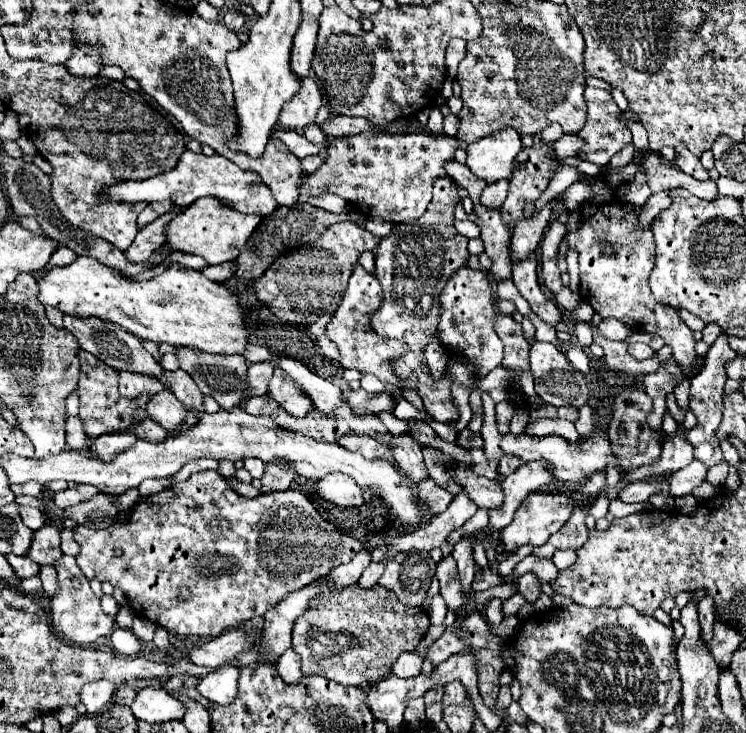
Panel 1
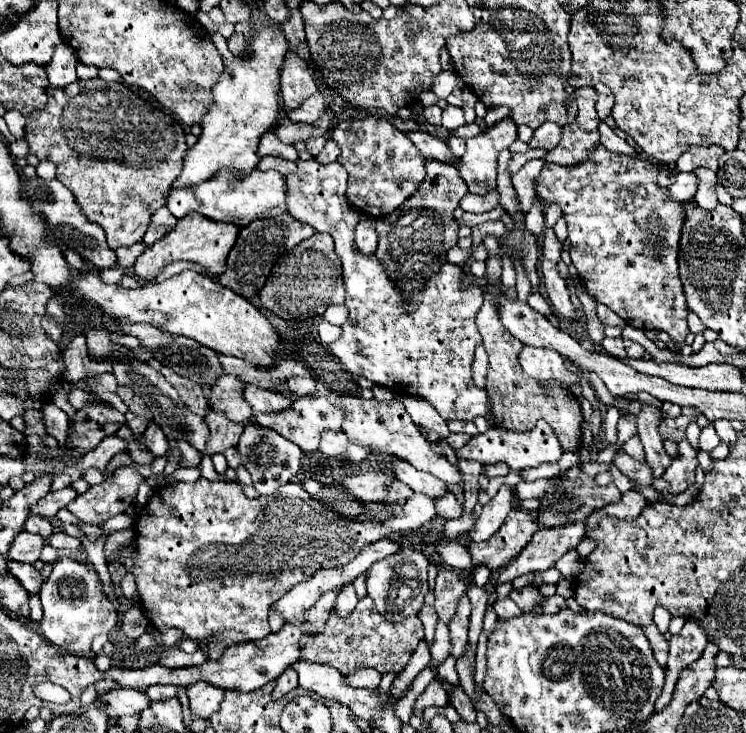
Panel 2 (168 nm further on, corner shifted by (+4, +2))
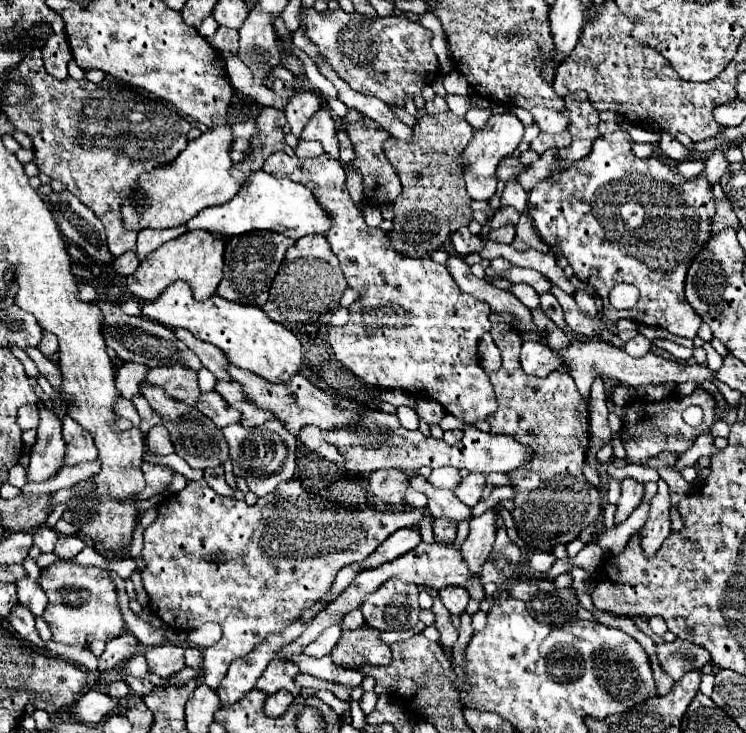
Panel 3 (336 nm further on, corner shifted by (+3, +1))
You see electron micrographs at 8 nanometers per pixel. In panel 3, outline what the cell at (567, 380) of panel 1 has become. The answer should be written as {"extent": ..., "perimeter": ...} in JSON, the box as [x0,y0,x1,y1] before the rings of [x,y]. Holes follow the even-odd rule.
{"extent":[520,342,560,378],"perimeter":[[[524,342],[520,352],[520,364],[526,374],[544,378],[560,366],[560,358],[556,358],[556,352],[542,342]]]}

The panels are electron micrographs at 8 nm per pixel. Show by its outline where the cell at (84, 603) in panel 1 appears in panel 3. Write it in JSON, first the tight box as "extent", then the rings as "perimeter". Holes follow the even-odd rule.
{"extent":[38,560,124,646],"perimeter":[[[56,560],[54,564],[50,564],[48,568],[42,570],[42,574],[38,578],[38,584],[44,590],[44,594],[48,596],[48,606],[42,614],[42,618],[50,626],[54,642],[88,646],[94,640],[108,642],[108,640],[112,640],[112,638],[116,638],[124,632],[124,620],[122,620],[122,614],[120,614],[120,608],[118,608],[116,584],[110,580],[110,574],[106,570],[96,568],[96,566],[80,566],[76,562]]]}

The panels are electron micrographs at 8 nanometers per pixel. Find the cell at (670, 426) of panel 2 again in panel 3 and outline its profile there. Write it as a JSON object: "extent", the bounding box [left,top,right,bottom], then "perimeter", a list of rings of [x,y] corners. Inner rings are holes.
{"extent":[620,386,716,464],"perimeter":[[[696,386],[696,390],[690,396],[672,394],[660,402],[640,402],[638,416],[636,416],[636,402],[630,402],[626,406],[626,414],[622,418],[622,432],[620,432],[620,438],[626,450],[626,460],[632,464],[646,464],[650,458],[658,456],[660,452],[670,452],[670,454],[686,452],[700,434],[706,434],[712,428],[716,420],[714,406],[716,406],[714,396],[706,392],[702,386]],[[692,404],[704,410],[704,422],[698,428],[692,428],[682,420],[682,412]]]}

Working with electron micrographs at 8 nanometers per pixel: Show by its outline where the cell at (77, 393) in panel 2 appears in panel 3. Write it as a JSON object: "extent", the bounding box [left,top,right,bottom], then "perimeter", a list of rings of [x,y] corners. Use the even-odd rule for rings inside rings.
{"extent":[114,398,140,428],"perimeter":[[[120,398],[118,402],[116,402],[116,406],[114,406],[114,410],[116,410],[116,414],[118,416],[122,416],[122,418],[128,418],[136,428],[140,426],[140,416],[138,416],[138,412],[136,412],[136,408],[134,408],[134,404],[130,402],[130,400],[124,400],[124,398]]]}

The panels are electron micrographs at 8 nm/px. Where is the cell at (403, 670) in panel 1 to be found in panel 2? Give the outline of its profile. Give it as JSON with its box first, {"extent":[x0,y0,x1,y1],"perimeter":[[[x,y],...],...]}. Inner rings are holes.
{"extent":[345,669,383,687],"perimeter":[[[359,669],[357,673],[351,673],[345,679],[349,681],[349,685],[357,685],[357,687],[379,687],[381,677],[383,675],[377,673],[375,669]]]}

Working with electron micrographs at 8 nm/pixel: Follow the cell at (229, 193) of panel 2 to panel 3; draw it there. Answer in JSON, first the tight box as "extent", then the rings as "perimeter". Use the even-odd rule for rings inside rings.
{"extent":[188,170,332,240],"perimeter":[[[264,170],[256,172],[250,180],[250,186],[242,188],[234,200],[222,206],[206,208],[198,216],[194,216],[188,224],[188,230],[206,230],[206,232],[220,232],[226,236],[234,234],[244,234],[244,232],[254,232],[254,230],[270,230],[284,234],[288,238],[300,240],[308,234],[322,234],[326,236],[328,230],[332,228],[332,220],[326,210],[318,204],[314,194],[292,180],[286,178],[276,178]]]}

